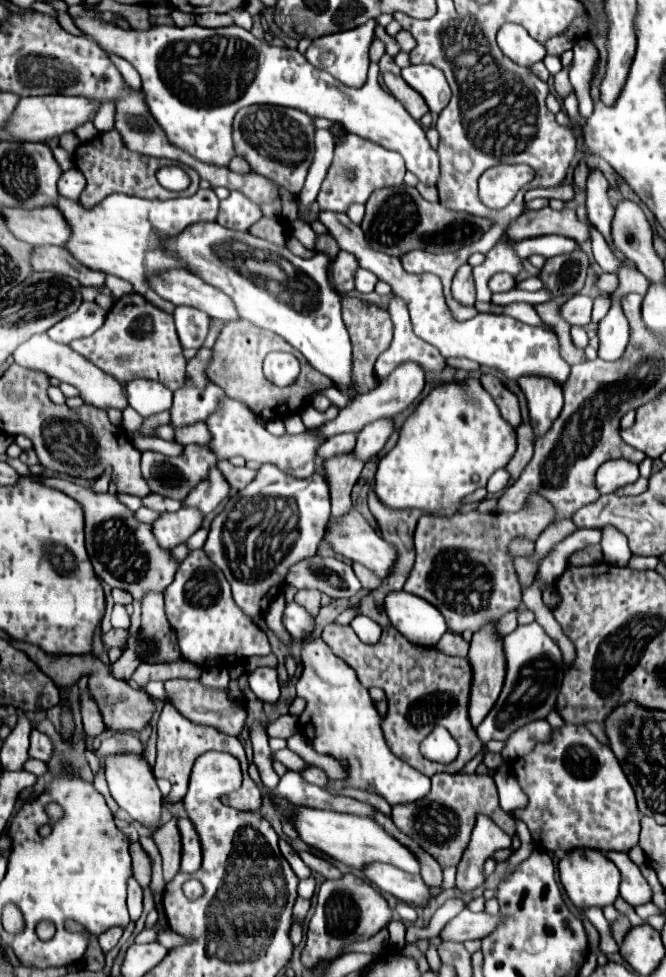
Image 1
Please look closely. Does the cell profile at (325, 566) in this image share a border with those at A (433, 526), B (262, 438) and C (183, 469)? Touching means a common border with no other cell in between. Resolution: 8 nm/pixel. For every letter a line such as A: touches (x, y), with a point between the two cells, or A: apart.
A: apart
B: apart
C: apart

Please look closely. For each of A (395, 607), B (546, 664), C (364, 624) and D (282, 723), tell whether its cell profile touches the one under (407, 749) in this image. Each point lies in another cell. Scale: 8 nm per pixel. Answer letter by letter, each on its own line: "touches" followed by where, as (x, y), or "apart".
A: touches (409, 640)
B: touches (479, 752)
C: touches (364, 641)
D: apart

